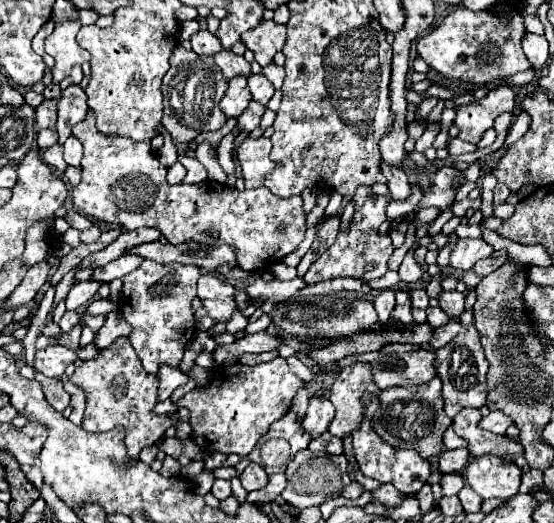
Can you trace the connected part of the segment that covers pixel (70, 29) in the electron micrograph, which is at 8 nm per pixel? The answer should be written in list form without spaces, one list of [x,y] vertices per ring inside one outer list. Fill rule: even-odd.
[[[80,21],[56,23],[54,33],[46,37],[46,53],[56,59],[56,65],[52,67],[54,83],[68,77],[74,65],[82,65],[90,59],[90,53],[76,43],[76,33],[80,27]]]

